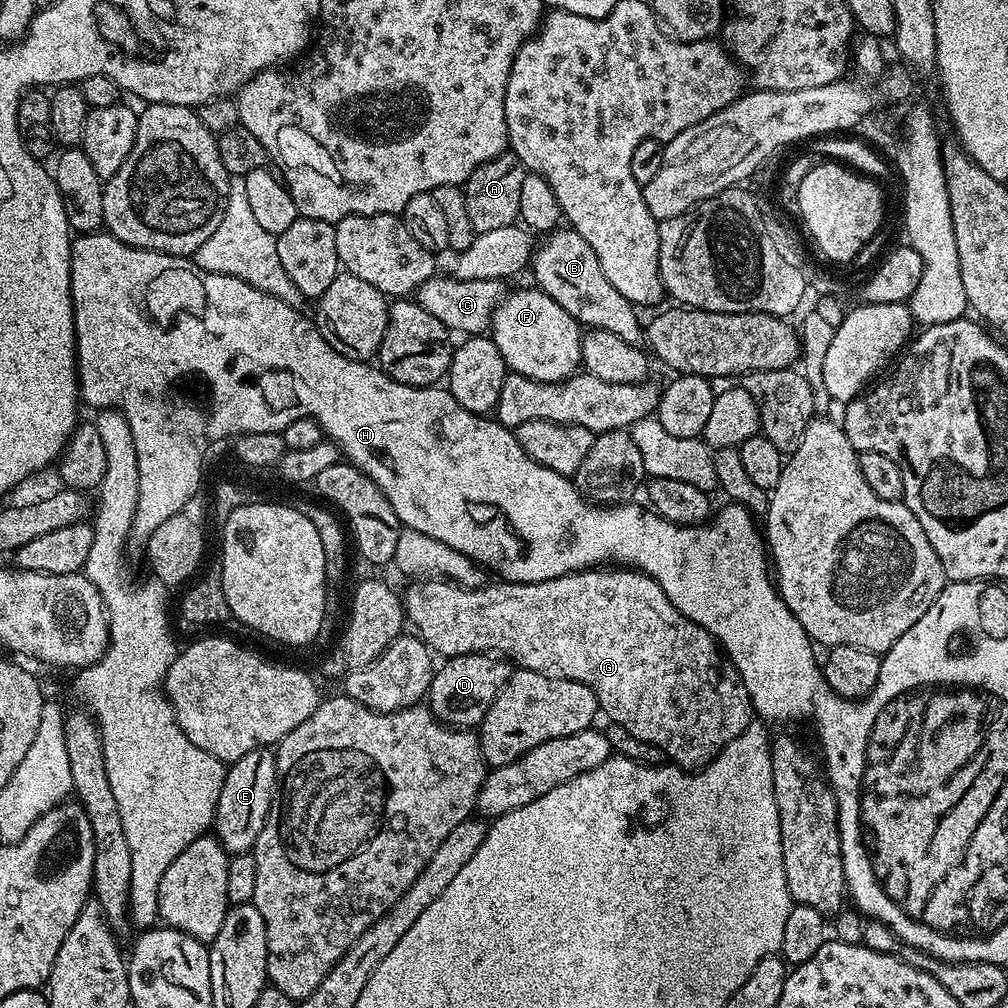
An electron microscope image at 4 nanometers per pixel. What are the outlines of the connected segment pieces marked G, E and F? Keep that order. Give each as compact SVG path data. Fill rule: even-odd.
M612 570L572 572L569 576L559 576L553 580L538 582L537 584L510 584L507 582L492 584L492 582L488 582L483 588L463 588L462 585L454 584L451 580L424 578L419 582L409 583L412 585L406 590L403 589L404 615L407 623L411 627L412 624L416 627L413 628L415 635L419 636L437 657L461 656L471 652L496 653L505 658L510 658L513 665L529 668L535 672L559 674L566 680L577 680L586 686L590 686L590 690L594 690L596 695L599 711L603 715L605 712L611 723L630 730L630 734L634 734L634 738L638 738L647 744L653 744L656 748L661 748L671 763L685 770L699 770L708 761L713 760L730 742L734 742L734 738L738 738L748 729L749 722L754 719L748 691L731 671L728 671L729 673L724 672L725 661L718 651L714 637L705 628L701 628L699 624L695 624L690 618L683 616L674 606L674 602L670 602L670 598L666 598L662 586L658 586L658 582L654 582L654 578L645 576L639 570L608 571Z
M271 747L255 748L250 754L242 754L242 758L231 761L227 765L222 790L218 794L214 835L224 848L224 851L237 856L243 852L252 852L256 846L258 834L262 834L262 826L268 817L272 805L272 797L276 795L276 753Z
M535 286L509 291L492 312L490 335L509 373L517 372L540 382L558 382L575 376L581 367L581 325L554 298Z

